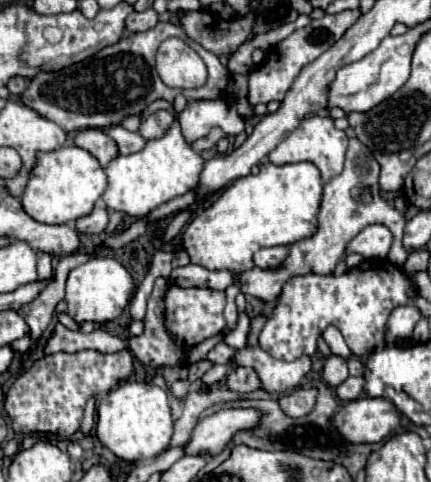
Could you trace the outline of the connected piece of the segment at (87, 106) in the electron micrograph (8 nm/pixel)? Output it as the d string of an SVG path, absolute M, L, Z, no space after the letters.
M157 23L153 29L145 31L145 33L133 33L129 35L127 39L121 39L117 41L115 45L109 45L105 49L101 49L97 55L85 59L83 63L79 65L71 65L65 69L65 75L59 71L59 73L39 73L35 79L29 81L27 85L27 91L23 93L23 103L31 109L35 109L41 117L49 119L49 121L55 121L65 133L75 133L79 129L89 129L89 127L95 127L95 129L105 129L105 127L113 127L113 125L119 125L125 117L129 115L135 115L135 113L141 113L147 105L151 105L153 101L157 99L165 99L165 101L171 101L175 99L175 95L183 93L187 99L217 99L223 95L225 91L225 85L229 83L229 69L221 65L219 57L209 53L207 49L203 49L199 43L193 41L193 49L201 55L201 59L205 61L207 65L207 83L199 89L171 89L167 87L159 75L155 73L155 53L157 53L157 47L163 39L167 37L173 37L173 35L179 35L183 37L183 33L179 33L181 25L173 25L173 23Z

